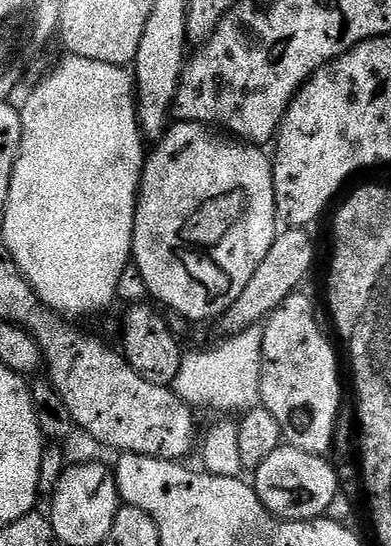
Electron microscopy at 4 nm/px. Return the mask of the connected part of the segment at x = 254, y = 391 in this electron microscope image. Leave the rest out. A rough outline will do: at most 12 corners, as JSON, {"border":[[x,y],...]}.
{"border":[[264,327],[186,351],[172,389],[194,410],[261,404]]}

